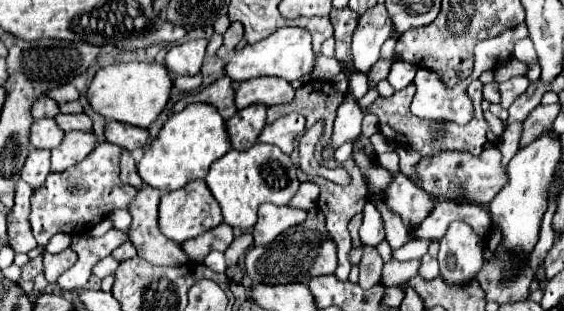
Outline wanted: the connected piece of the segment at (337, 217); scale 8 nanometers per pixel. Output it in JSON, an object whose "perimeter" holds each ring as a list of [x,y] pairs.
{"perimeter":[[[347,159],[345,163],[341,163],[341,167],[347,169],[347,173],[351,175],[351,183],[347,187],[341,187],[341,185],[335,185],[335,183],[329,183],[329,180],[322,177],[316,177],[313,182],[319,185],[321,193],[319,193],[319,209],[325,213],[327,217],[327,231],[333,235],[335,243],[337,243],[337,253],[339,253],[339,267],[335,271],[335,275],[339,279],[347,279],[349,277],[349,269],[351,269],[351,263],[349,263],[349,251],[351,251],[351,237],[349,237],[349,231],[347,231],[347,223],[349,219],[355,215],[355,213],[361,213],[363,211],[363,205],[367,201],[367,185],[365,185],[365,179],[359,171],[359,167],[355,165],[353,159]]]}

